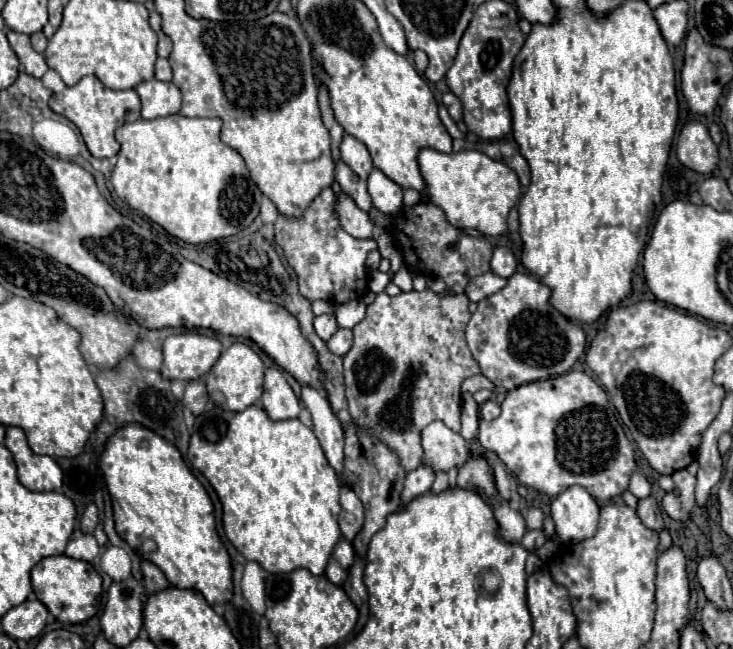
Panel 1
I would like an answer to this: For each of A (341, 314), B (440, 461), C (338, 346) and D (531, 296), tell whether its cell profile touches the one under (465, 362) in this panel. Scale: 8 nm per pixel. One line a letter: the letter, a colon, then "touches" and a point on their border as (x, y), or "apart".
A: touches (361, 320)
B: touches (425, 427)
C: touches (351, 345)
D: touches (469, 347)

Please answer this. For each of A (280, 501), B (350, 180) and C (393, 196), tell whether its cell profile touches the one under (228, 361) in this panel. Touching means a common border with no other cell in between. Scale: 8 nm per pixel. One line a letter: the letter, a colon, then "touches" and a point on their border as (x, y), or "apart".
A: touches (230, 410)
B: apart
C: apart

